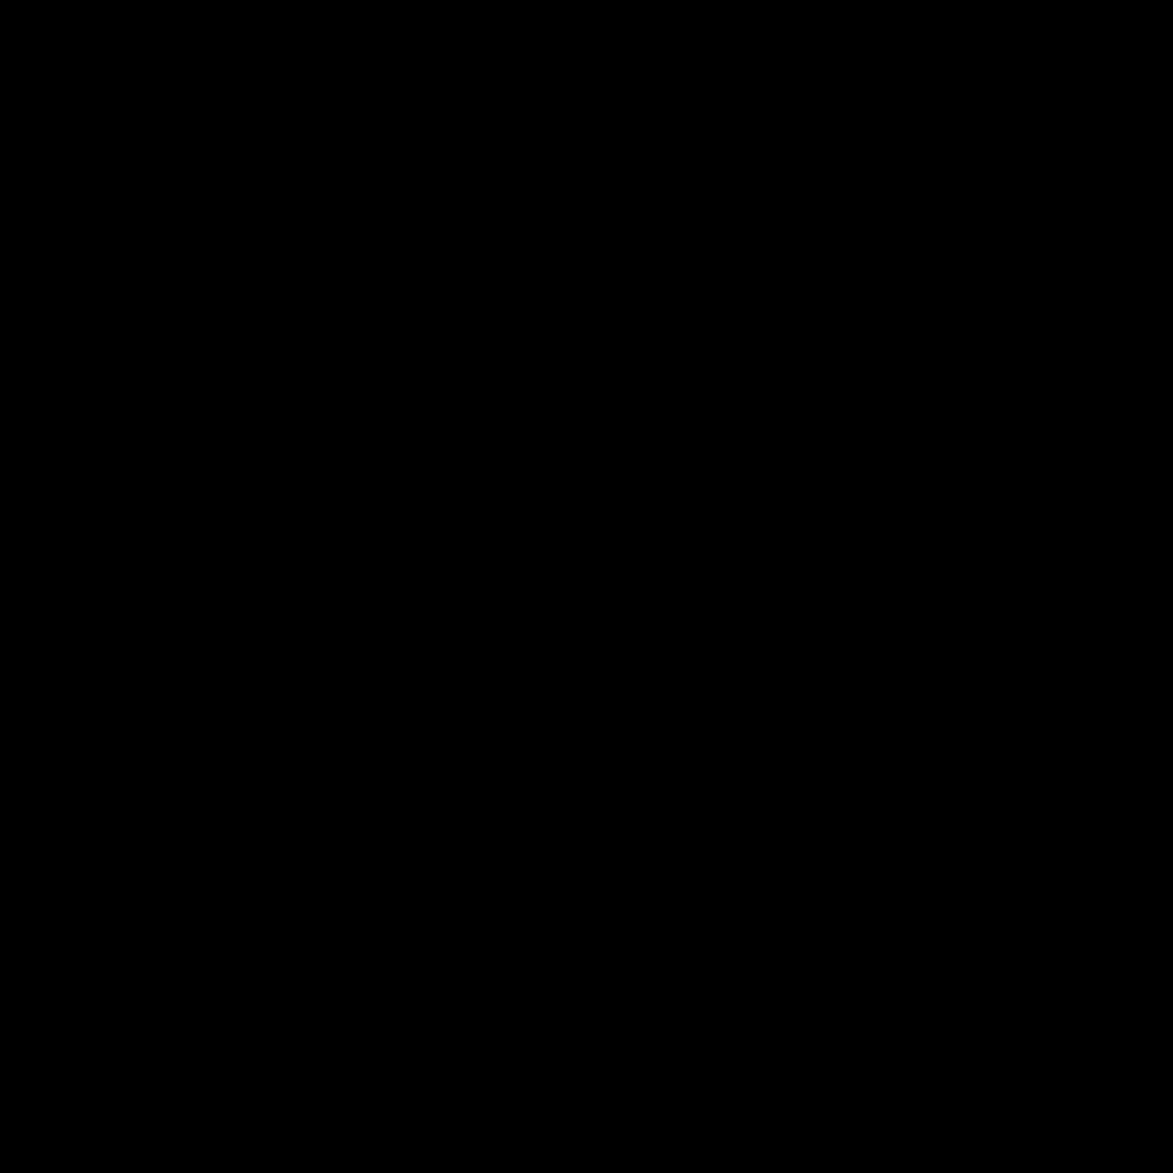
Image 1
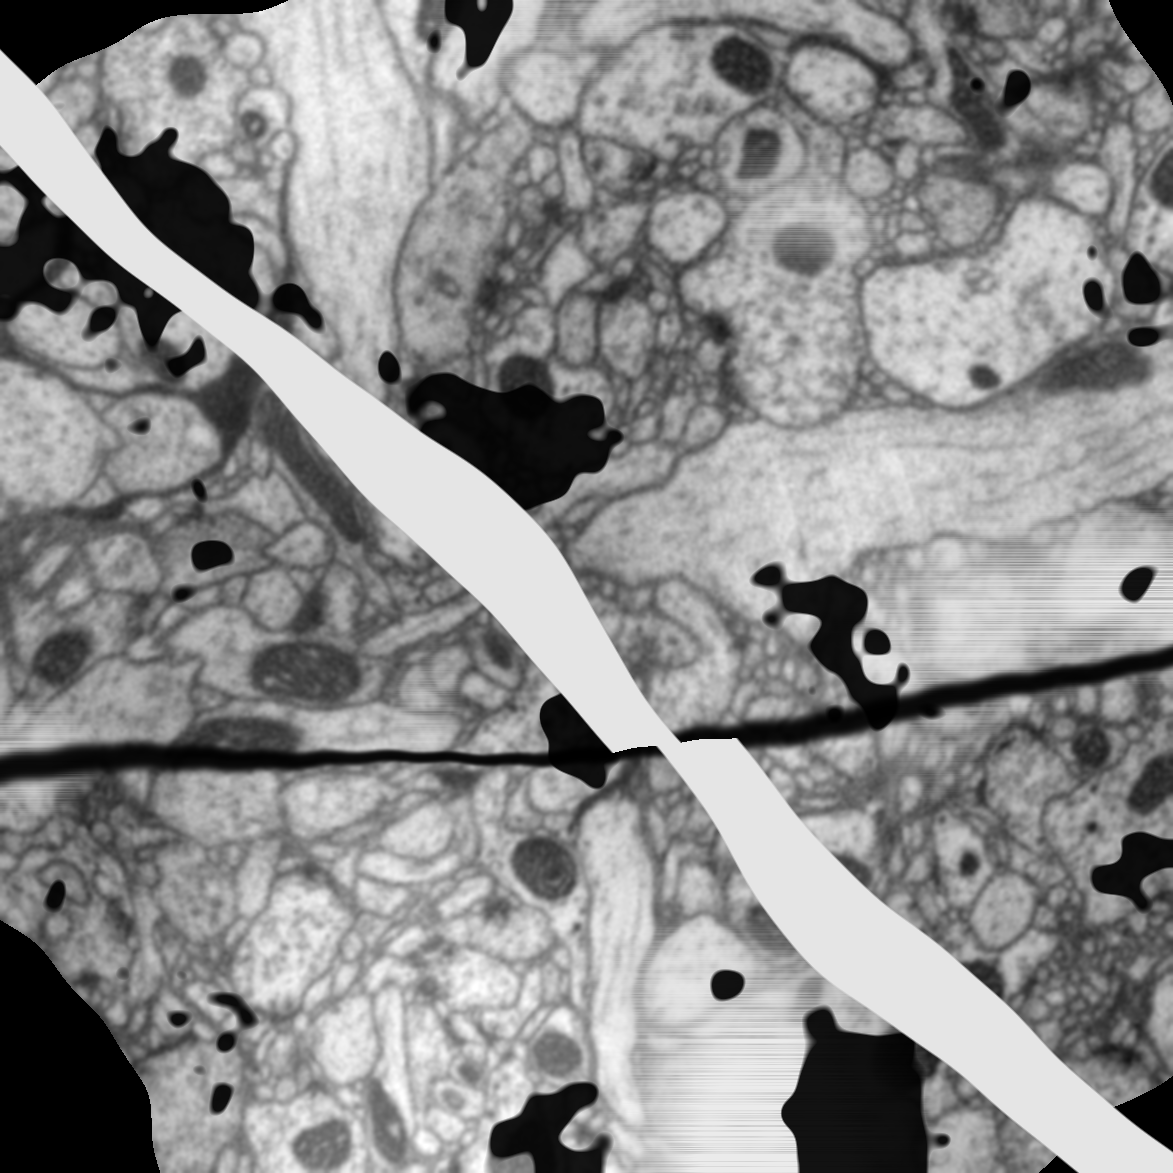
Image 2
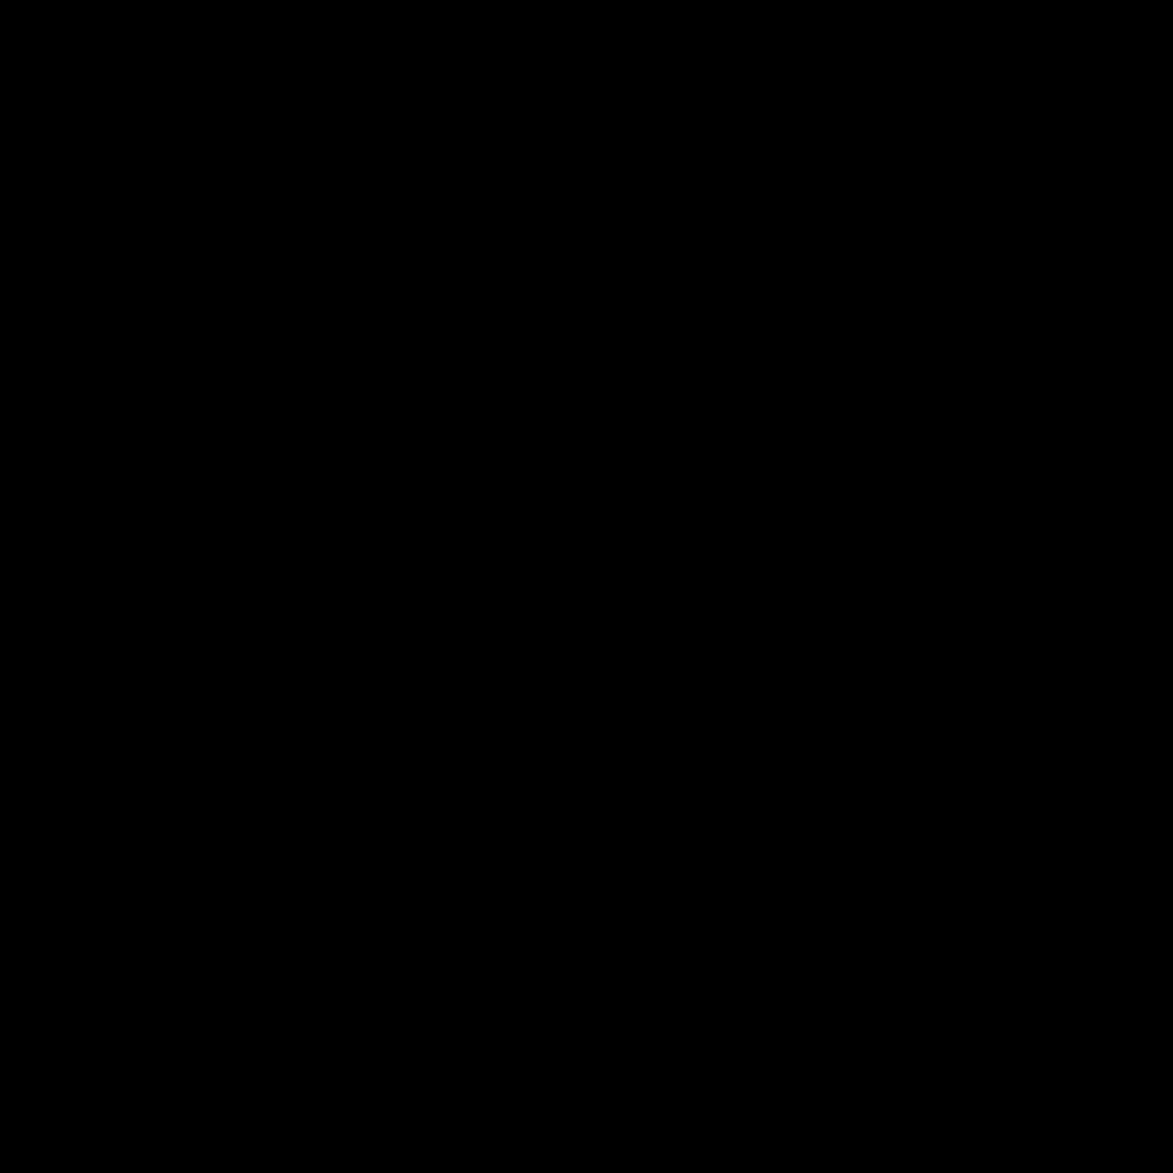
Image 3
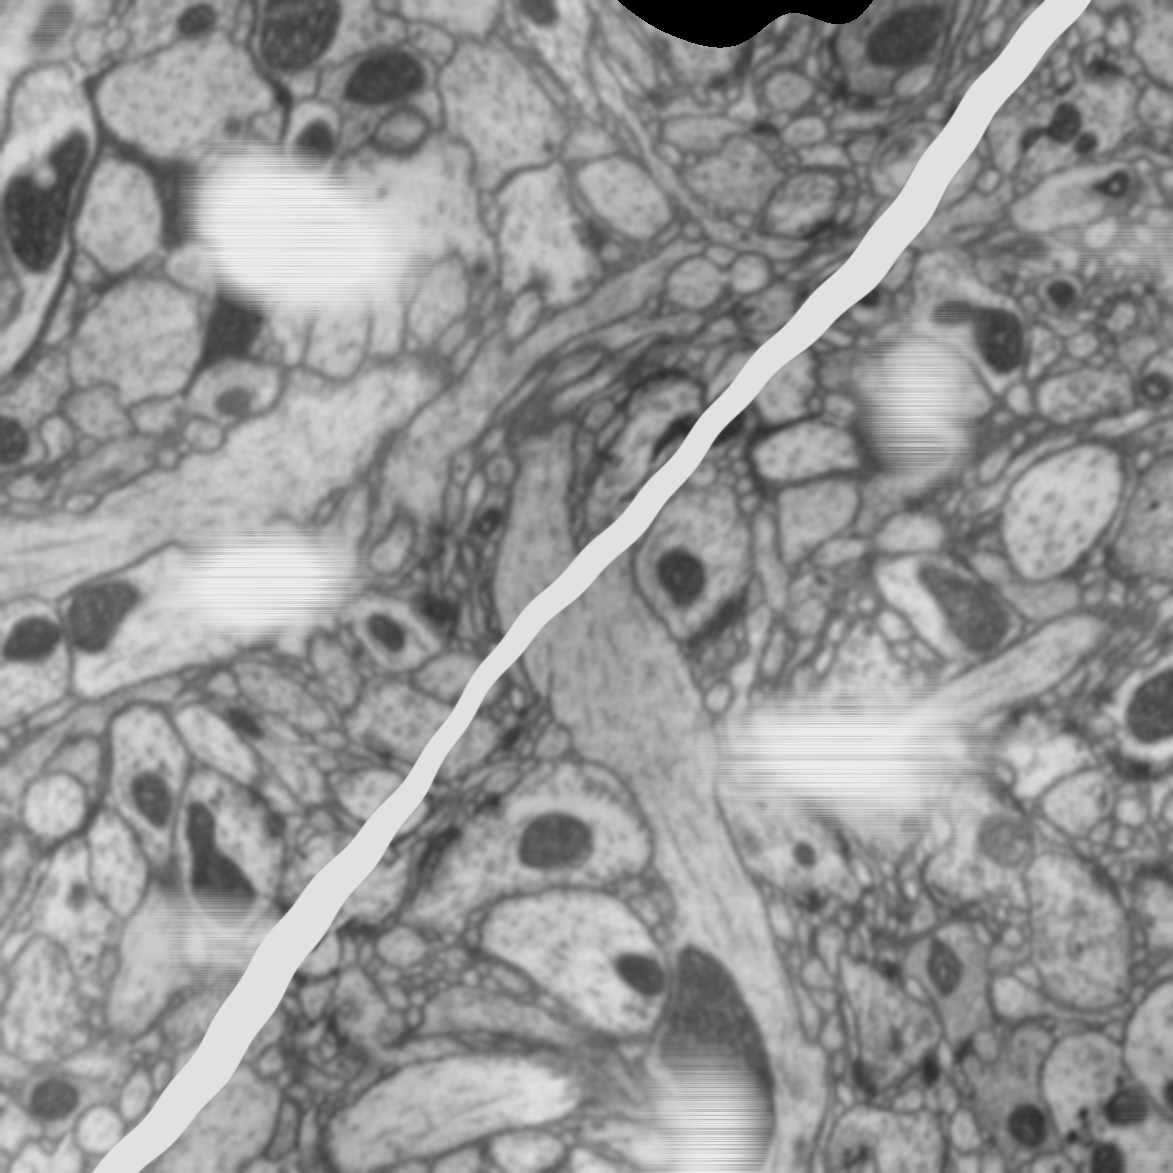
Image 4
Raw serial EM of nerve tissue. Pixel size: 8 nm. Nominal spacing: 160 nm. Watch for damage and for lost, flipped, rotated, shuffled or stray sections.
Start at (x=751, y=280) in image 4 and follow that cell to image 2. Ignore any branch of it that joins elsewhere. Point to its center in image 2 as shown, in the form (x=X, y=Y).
(x=394, y=870)

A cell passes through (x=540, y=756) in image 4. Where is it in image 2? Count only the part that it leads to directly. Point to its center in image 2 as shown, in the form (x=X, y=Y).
(x=705, y=422)

